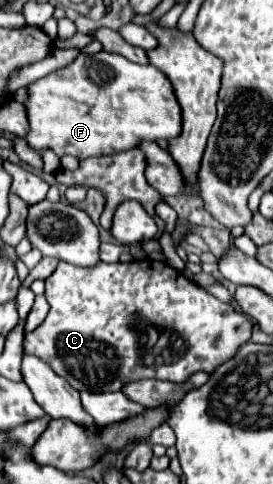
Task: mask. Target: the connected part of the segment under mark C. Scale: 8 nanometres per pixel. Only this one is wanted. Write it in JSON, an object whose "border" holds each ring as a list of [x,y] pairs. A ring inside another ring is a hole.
{"border":[[[152,259],[130,263],[100,261],[94,269],[60,261],[56,271],[46,279],[44,297],[50,311],[40,327],[24,335],[24,351],[44,359],[76,391],[120,391],[124,383],[138,379],[182,383],[196,371],[212,373],[218,365],[232,359],[236,349],[250,341],[252,333],[252,325],[244,313],[206,293],[168,263]]]}

